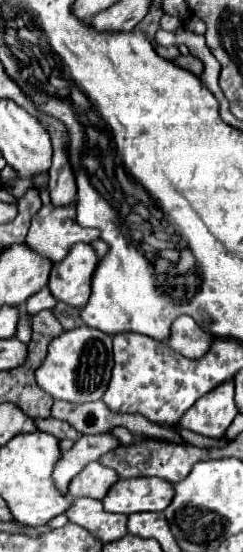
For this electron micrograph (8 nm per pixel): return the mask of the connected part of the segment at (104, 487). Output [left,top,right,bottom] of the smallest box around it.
[69,463,117,499]

